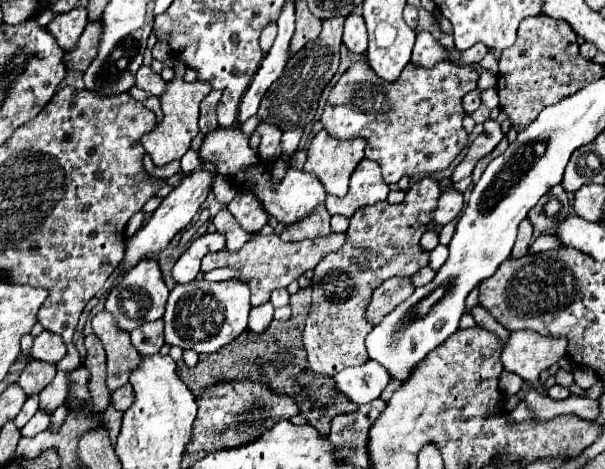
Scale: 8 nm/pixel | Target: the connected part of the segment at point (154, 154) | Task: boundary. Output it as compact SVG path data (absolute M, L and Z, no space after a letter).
M176 71L176 77L166 85L166 95L160 97L162 101L162 111L164 111L164 119L162 123L158 123L154 127L154 131L150 131L148 135L142 137L142 147L146 149L146 153L152 157L156 167L162 167L170 161L182 159L182 155L190 149L192 139L198 135L198 107L202 103L202 99L212 91L210 83L202 83L202 81L192 81L186 83L182 79L182 73Z

